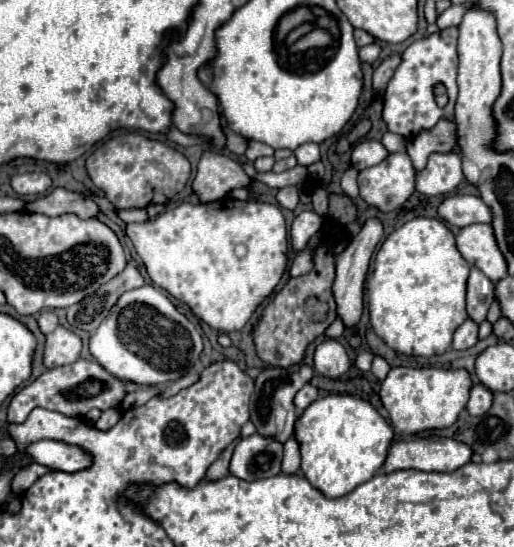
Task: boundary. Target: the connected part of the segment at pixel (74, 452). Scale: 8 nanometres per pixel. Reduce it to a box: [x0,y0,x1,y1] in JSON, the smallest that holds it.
[22,439,94,473]

